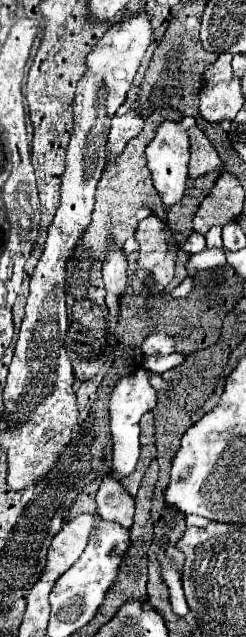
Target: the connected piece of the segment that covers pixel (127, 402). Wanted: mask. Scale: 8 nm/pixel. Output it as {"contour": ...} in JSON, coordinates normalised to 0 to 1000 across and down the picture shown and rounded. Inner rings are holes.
{"contour":[[[561,578],[541,589],[500,592],[451,617],[451,680],[459,680],[459,749],[500,752],[549,739],[565,724],[565,661],[638,634],[638,615],[606,601],[606,582]]]}

